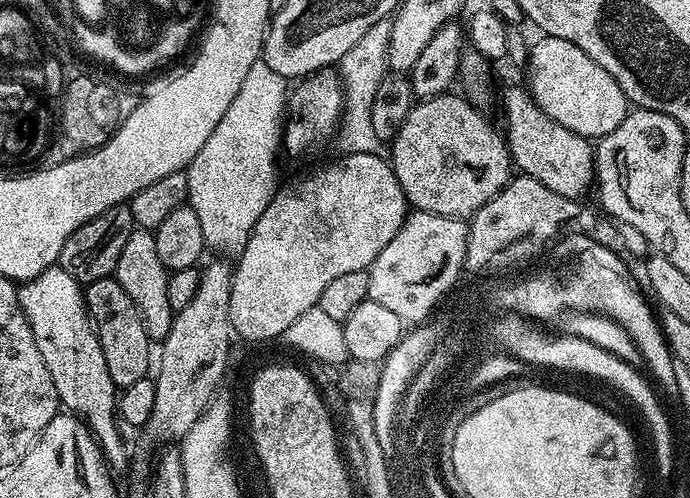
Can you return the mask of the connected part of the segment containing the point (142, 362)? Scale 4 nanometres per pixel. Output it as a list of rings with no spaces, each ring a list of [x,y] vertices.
[[[112,276],[98,278],[84,288],[84,305],[92,317],[92,327],[100,340],[102,354],[106,354],[106,370],[110,370],[110,378],[117,389],[123,390],[130,382],[138,382],[149,375],[148,347],[150,341],[148,331],[140,317],[138,306],[122,290],[122,286]]]

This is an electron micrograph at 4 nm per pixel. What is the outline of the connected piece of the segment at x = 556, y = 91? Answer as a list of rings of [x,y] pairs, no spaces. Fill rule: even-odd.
[[[553,36],[540,38],[536,45],[531,45],[526,72],[526,87],[536,105],[554,122],[566,126],[566,130],[574,130],[574,134],[599,138],[613,132],[628,117],[630,105],[618,82],[594,58],[582,54],[574,42]]]

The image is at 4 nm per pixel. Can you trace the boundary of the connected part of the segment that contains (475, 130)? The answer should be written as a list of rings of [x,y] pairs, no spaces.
[[[463,95],[429,96],[413,103],[402,130],[390,141],[390,163],[404,197],[417,212],[470,218],[514,175],[505,137]]]

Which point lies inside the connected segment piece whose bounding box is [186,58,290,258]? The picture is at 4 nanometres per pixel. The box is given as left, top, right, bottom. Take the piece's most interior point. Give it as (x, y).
(231, 180)

